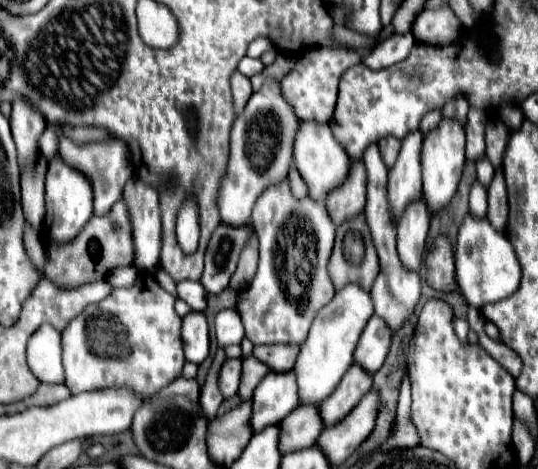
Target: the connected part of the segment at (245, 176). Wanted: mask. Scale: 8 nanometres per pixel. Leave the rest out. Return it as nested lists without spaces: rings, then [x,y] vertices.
[[[267,79],[261,91],[253,93],[243,113],[231,129],[229,171],[219,191],[219,213],[227,225],[249,225],[251,209],[257,197],[269,187],[287,177],[293,161],[293,139],[299,129],[299,119],[279,89],[279,81]]]

